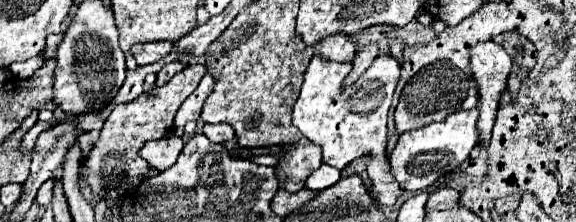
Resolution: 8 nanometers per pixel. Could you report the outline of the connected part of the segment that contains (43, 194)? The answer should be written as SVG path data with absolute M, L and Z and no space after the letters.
M46 180L46 182L40 186L40 190L38 190L38 194L36 194L36 202L38 202L40 206L48 206L48 204L50 204L50 200L52 200L52 188L54 188L54 180Z

